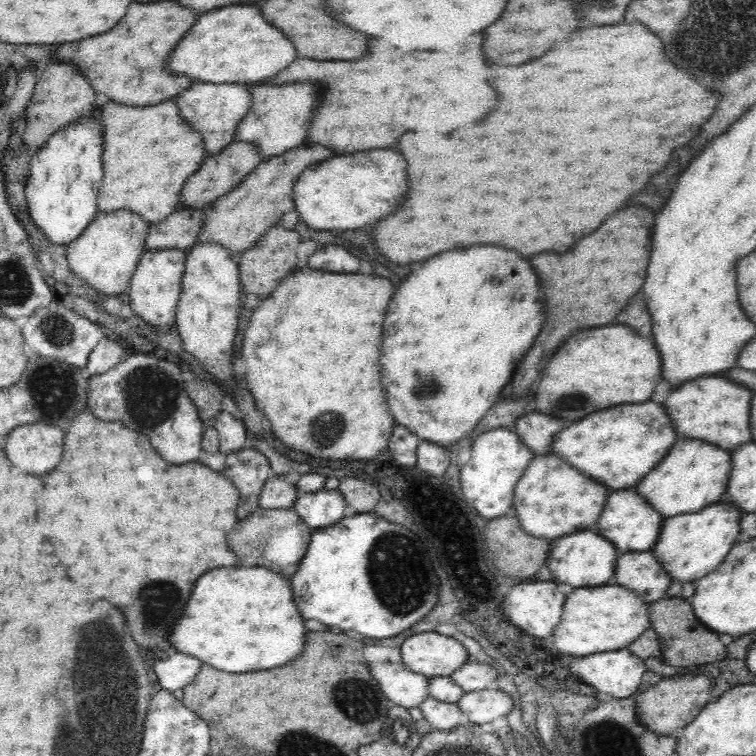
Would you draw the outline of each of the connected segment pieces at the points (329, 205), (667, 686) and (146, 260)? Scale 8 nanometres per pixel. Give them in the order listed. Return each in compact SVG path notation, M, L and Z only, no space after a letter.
M394 150L344 154L306 168L294 181L299 218L315 230L356 230L394 212L406 194L406 162Z
M676 675L662 678L655 685L644 689L636 697L634 709L638 722L658 735L668 735L676 728L684 728L712 698L712 679L706 675Z
M176 248L145 251L140 256L136 270L129 282L129 299L133 313L149 323L155 330L175 327L175 314L180 298L186 252Z

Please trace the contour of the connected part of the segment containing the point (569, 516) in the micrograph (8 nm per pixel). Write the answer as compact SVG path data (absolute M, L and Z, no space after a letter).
M536 455L515 485L512 507L526 533L553 541L573 532L594 529L602 515L609 489L588 475L574 469L565 460L548 455Z

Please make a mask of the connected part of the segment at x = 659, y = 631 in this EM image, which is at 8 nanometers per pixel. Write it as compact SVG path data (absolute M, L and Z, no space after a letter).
M664 597L648 605L647 615L660 643L660 658L666 665L685 668L710 664L726 658L726 640L711 631L694 615L691 604L684 597Z

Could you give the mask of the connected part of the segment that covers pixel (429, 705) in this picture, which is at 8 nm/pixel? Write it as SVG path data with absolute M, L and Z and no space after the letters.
M432 697L426 698L420 706L423 718L430 723L431 730L451 732L460 724L462 711L456 703L440 702Z

